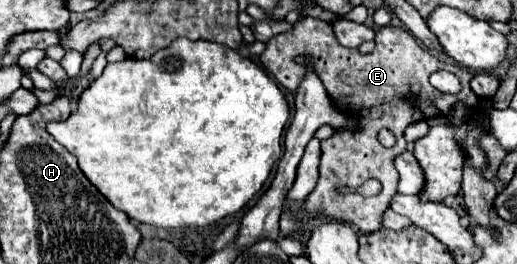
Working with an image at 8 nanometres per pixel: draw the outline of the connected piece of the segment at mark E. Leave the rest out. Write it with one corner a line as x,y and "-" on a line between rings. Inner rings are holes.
306,16
304,20
296,22
288,32
276,34
266,42
266,50
258,56
258,62
266,72
272,74
272,78
296,94
296,88
300,86
304,72
308,66
296,64
294,56
304,56
306,62
310,62
312,70
322,80
328,96
338,106
344,106
344,112
354,118
354,126
334,128
334,134
326,140
322,140
322,160
320,160
320,180
312,194
306,200
304,212
324,214
336,220
342,220
350,226
354,226
360,232
376,232
382,228
380,218
386,208
390,208
390,200
396,194
398,186
398,174
394,168
396,154
402,154
406,150
404,130
408,124
434,118
434,116
448,116
456,104
464,104
468,108
468,118
484,116
482,102
484,98
478,98
472,88
470,80
474,78
474,72
468,68
446,64
440,58
426,52
422,46
418,46
416,38
400,28
400,26
382,26
376,34
376,48
372,54
360,54
358,50
342,46
334,30
328,22
316,20
-
440,68
446,68
454,72
460,78
462,90
458,94
442,94
436,88
430,86
428,76
-
388,128
396,136
396,144
392,148
384,148
378,142
378,130
-
376,178
382,184
380,194
366,198
362,194
348,194
340,196
338,186
350,186
358,188
366,180

